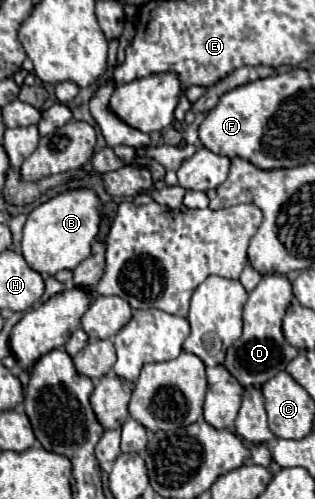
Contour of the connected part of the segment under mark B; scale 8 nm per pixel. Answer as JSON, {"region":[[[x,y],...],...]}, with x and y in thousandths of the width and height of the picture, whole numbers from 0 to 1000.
{"region":[[[229,377],[229,381],[210,381],[210,385],[178,389],[178,393],[159,397],[152,405],[114,413],[114,417],[89,429],[89,441],[83,441],[76,461],[70,461],[70,513],[76,513],[76,521],[83,521],[108,541],[121,541],[127,549],[146,545],[146,549],[171,553],[178,545],[190,545],[190,541],[203,541],[203,537],[235,541],[235,537],[241,537],[267,517],[279,517],[279,509],[292,505],[292,481],[305,477],[311,453],[317,453],[311,413],[317,413],[317,397],[311,397],[305,381],[292,381],[292,377]]]}

